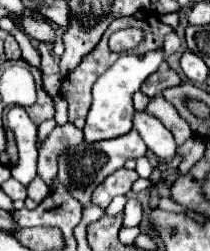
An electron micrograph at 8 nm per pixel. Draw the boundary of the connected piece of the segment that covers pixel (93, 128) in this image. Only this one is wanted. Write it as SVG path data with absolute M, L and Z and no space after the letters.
M164 50L158 52L148 52L146 56L134 56L126 54L120 56L114 66L110 66L94 84L92 88L92 108L86 116L86 126L84 126L84 142L94 144L98 140L108 140L126 134L132 130L132 94L140 88L140 84L158 70L160 62L164 60Z

